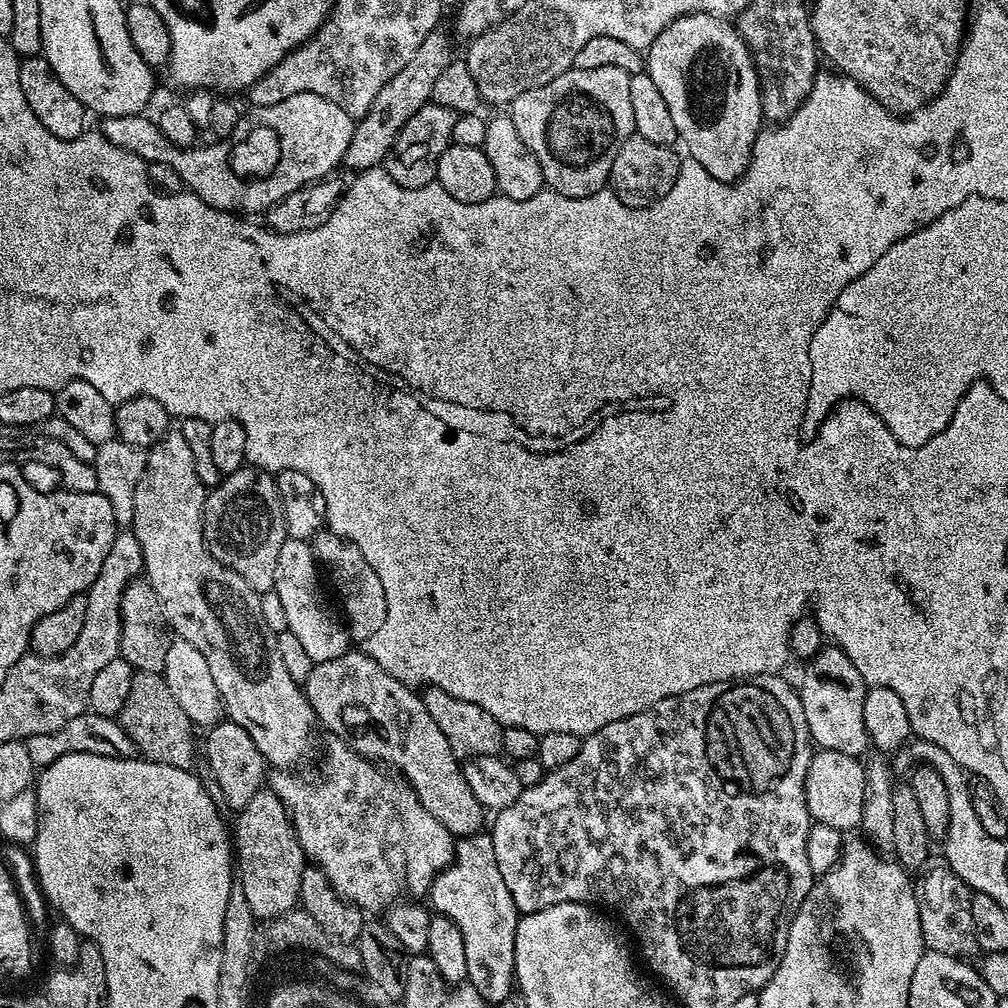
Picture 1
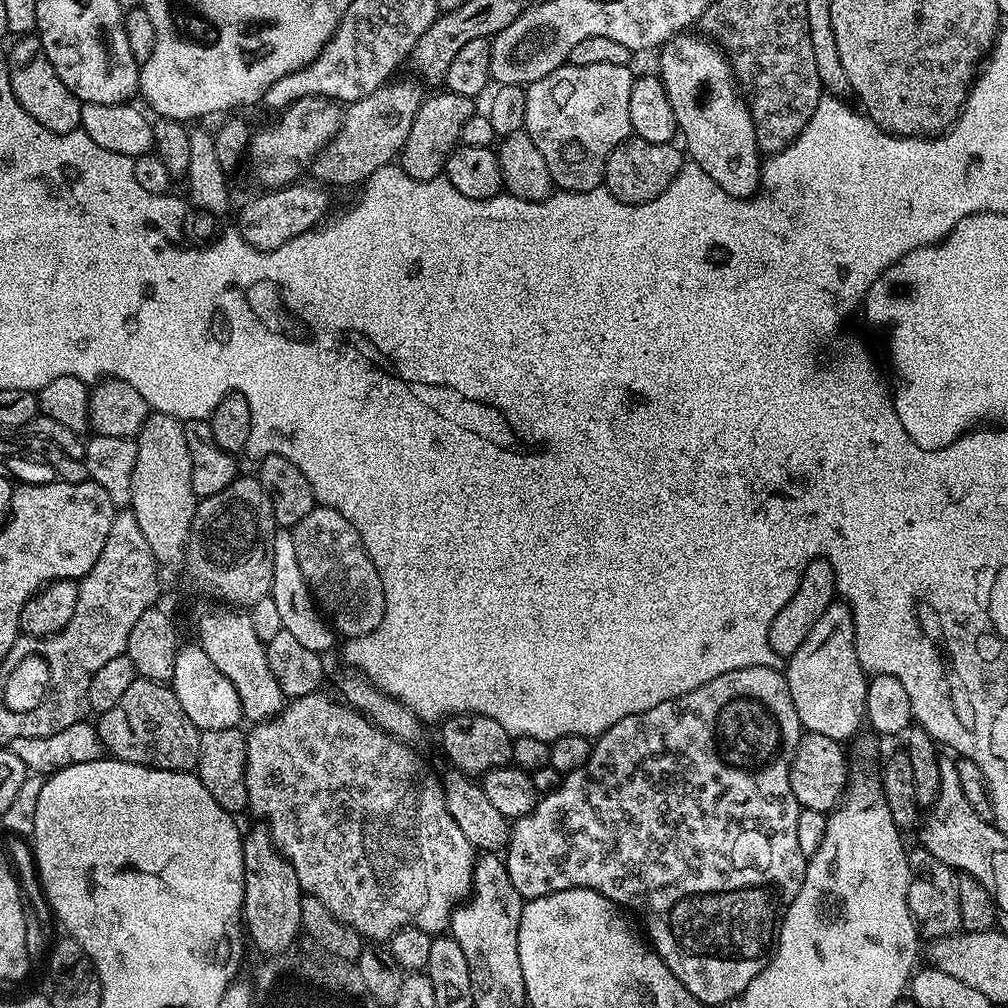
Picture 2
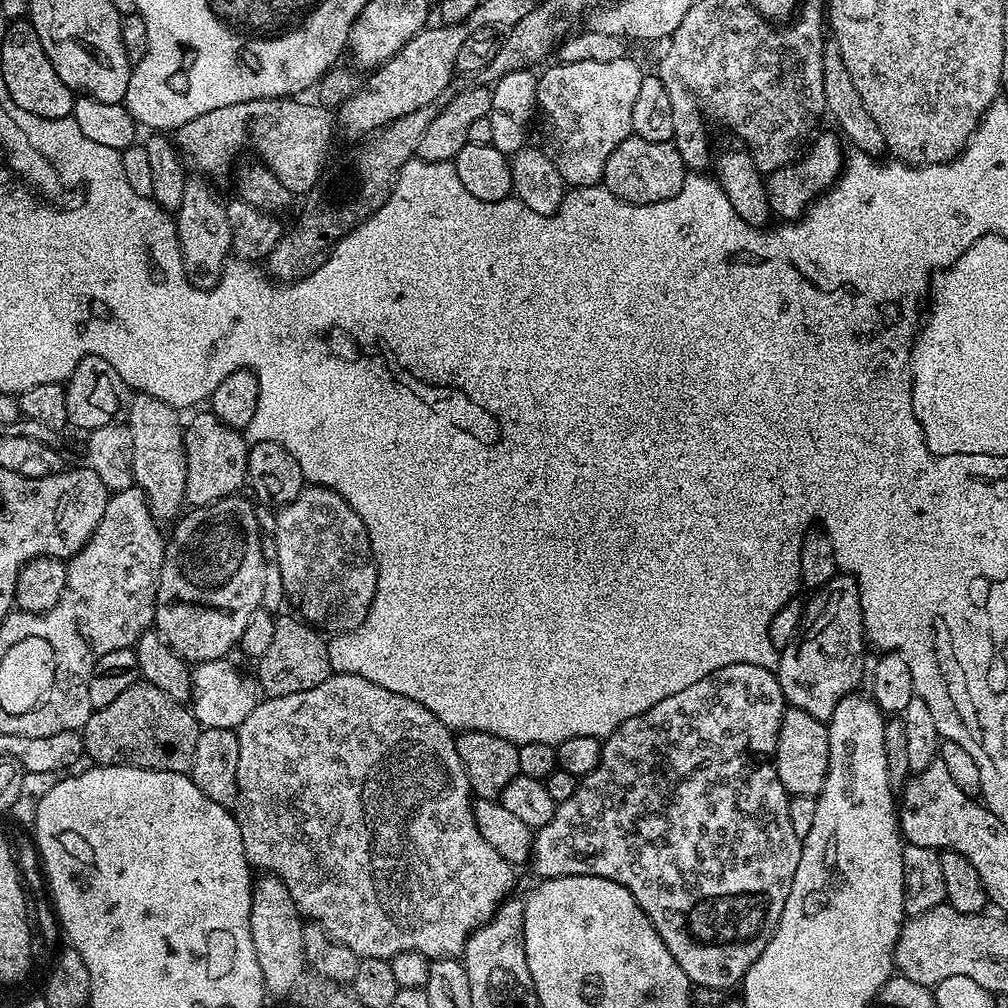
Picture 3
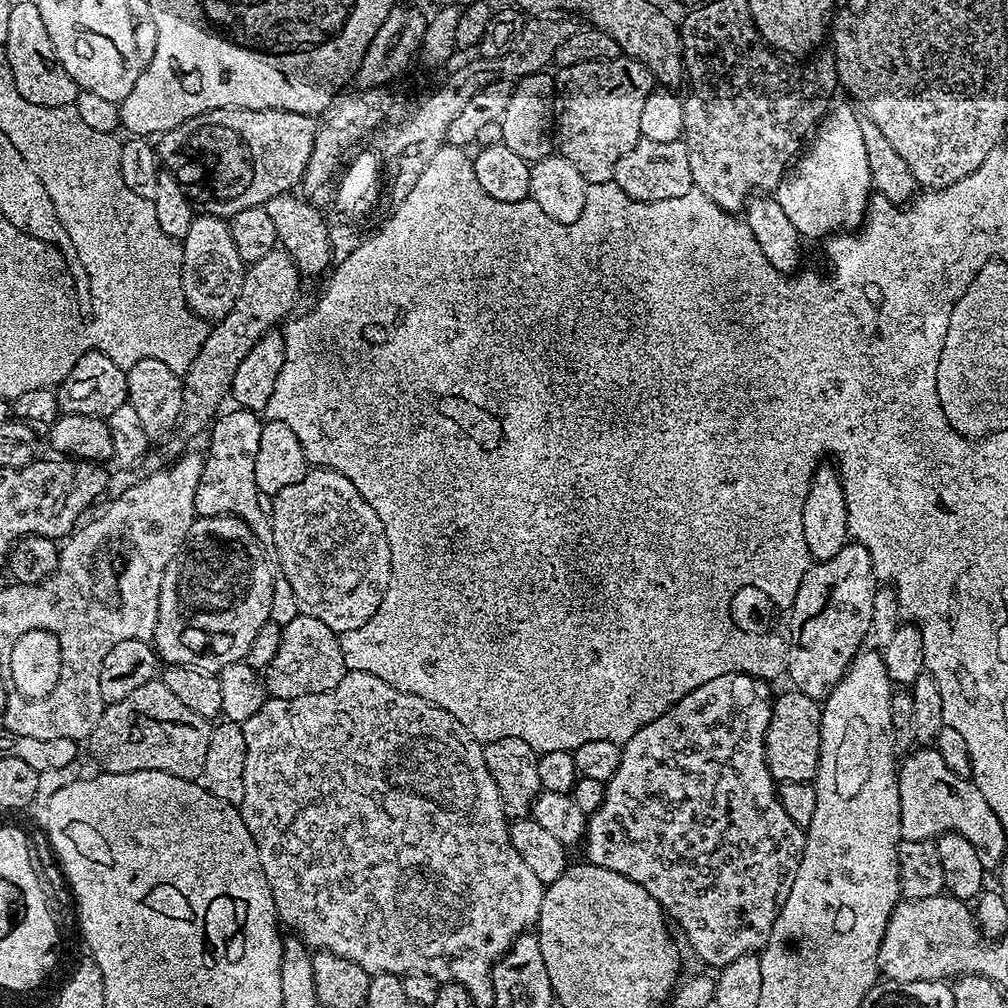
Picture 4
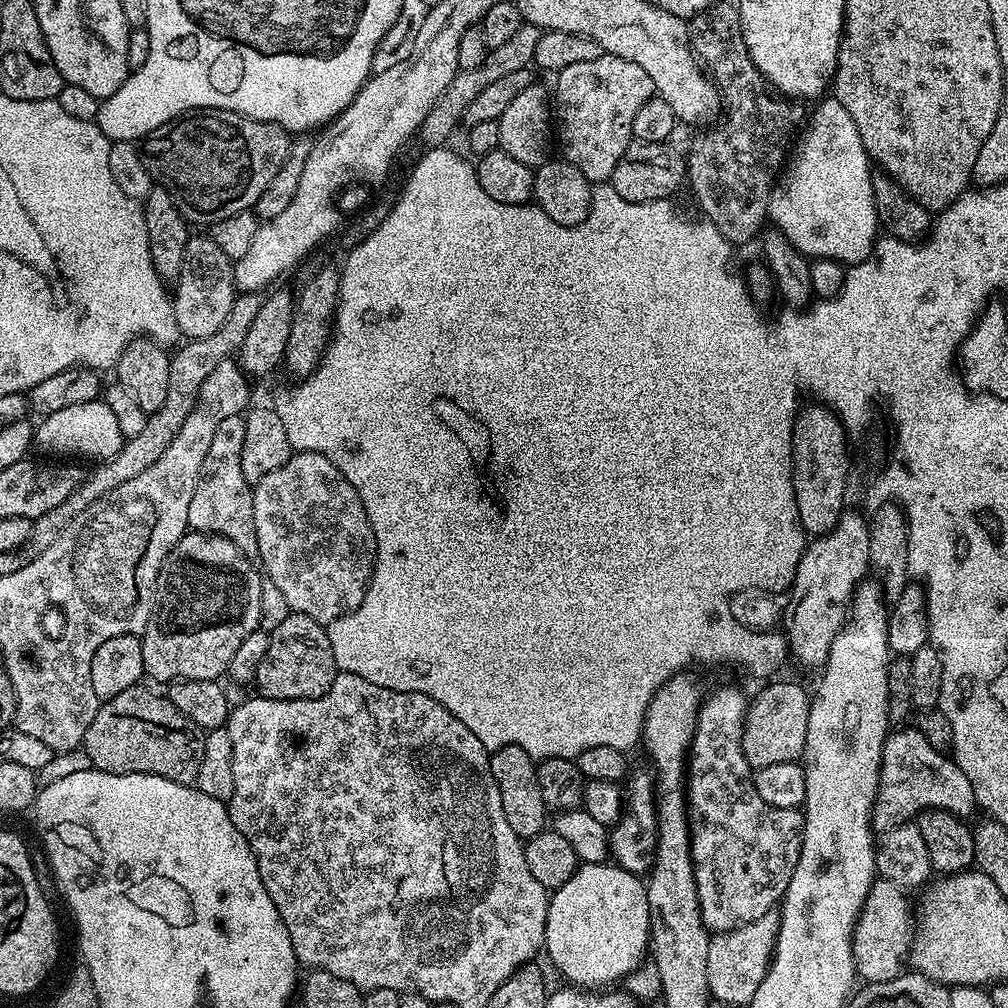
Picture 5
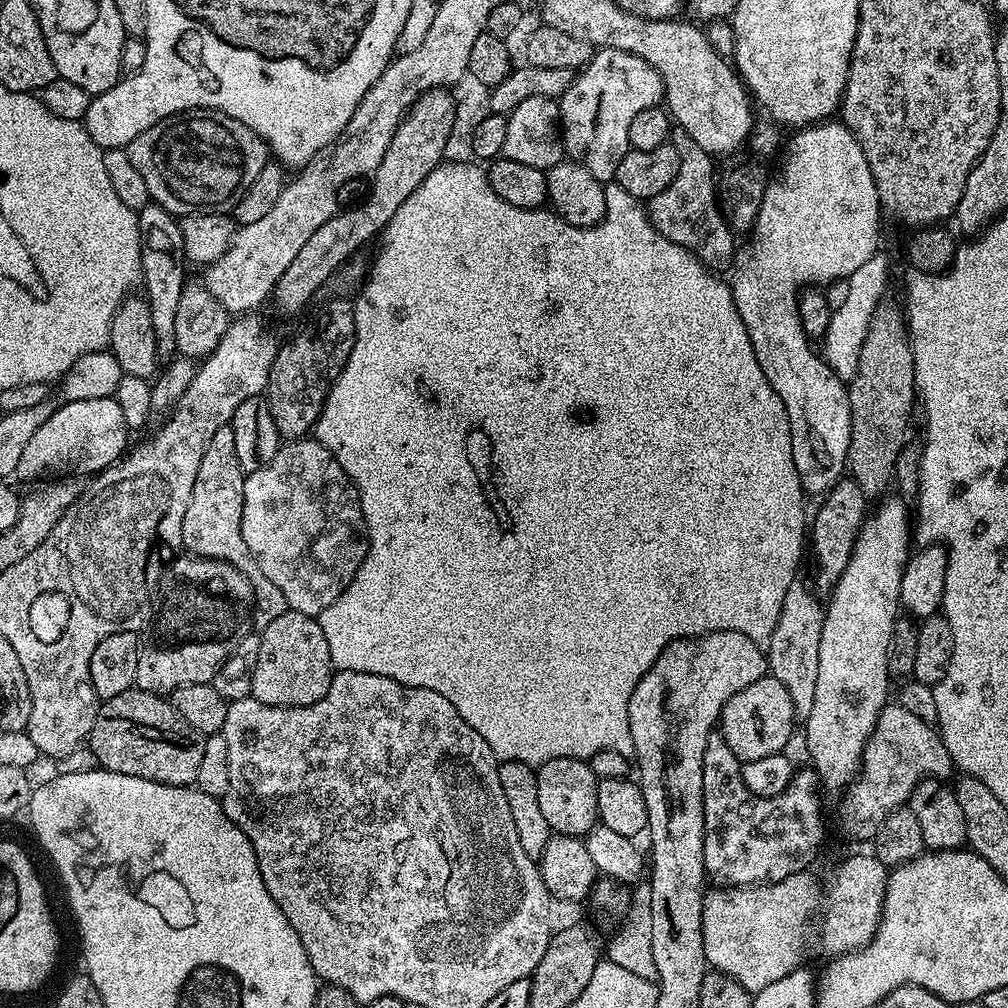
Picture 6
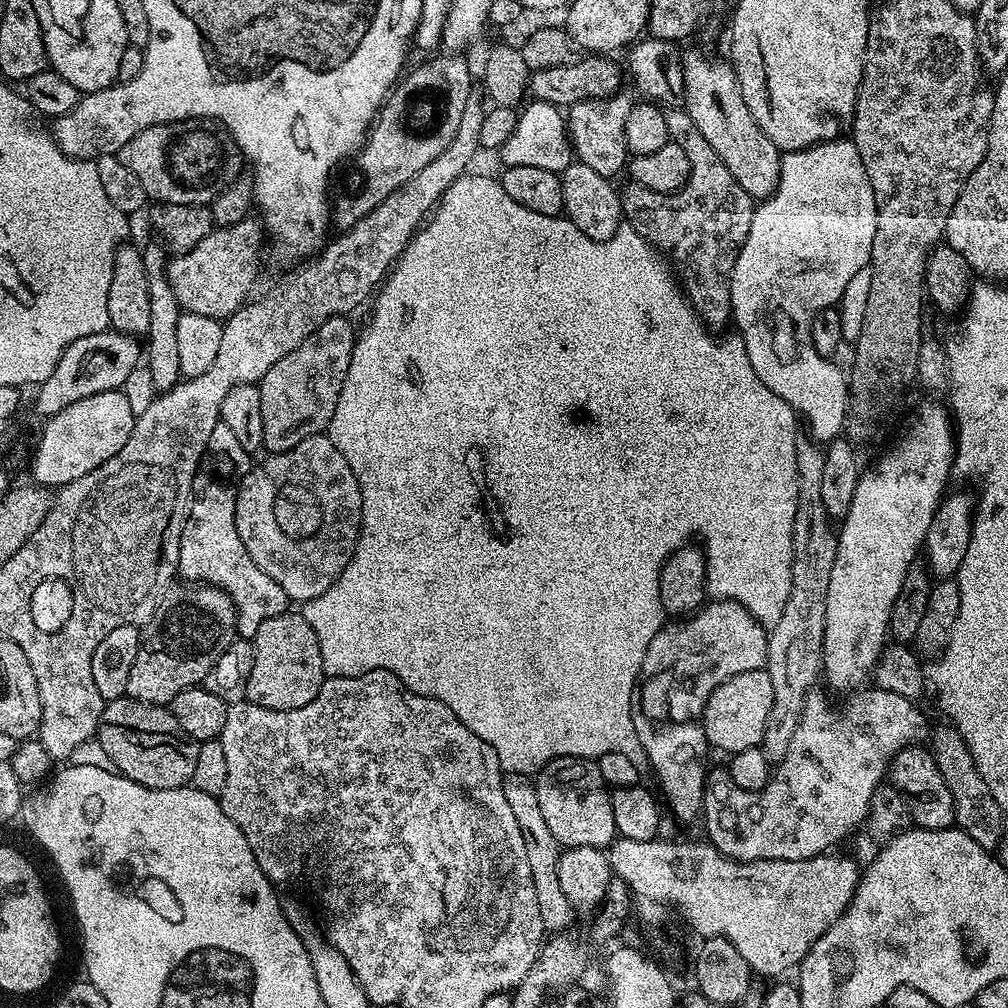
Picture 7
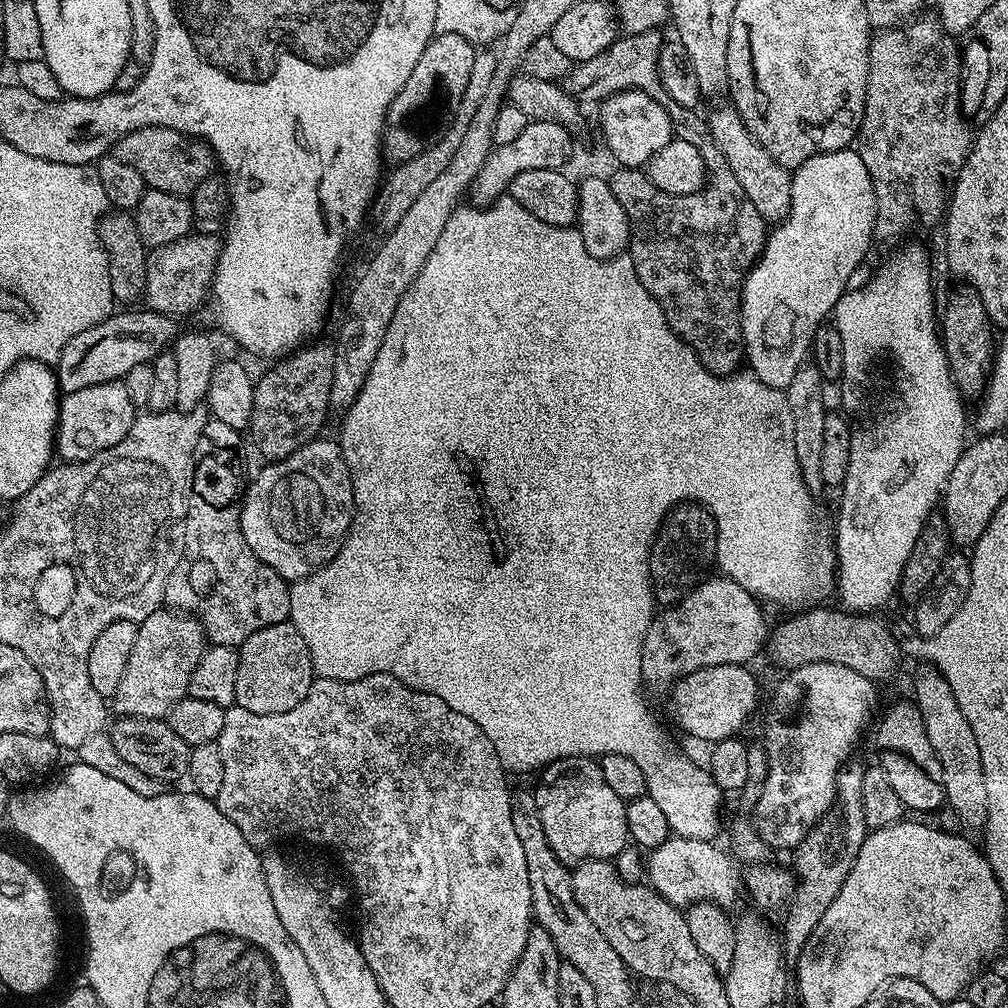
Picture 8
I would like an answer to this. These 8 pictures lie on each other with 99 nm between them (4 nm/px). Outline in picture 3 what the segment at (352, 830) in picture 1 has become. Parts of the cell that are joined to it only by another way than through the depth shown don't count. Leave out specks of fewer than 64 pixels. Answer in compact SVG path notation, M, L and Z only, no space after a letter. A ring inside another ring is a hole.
M338 672L328 676L326 682L318 682L318 686L313 686L311 690L302 690L298 694L270 696L261 699L259 703L257 703L256 708L250 711L249 717L241 722L236 732L236 737L238 738L238 798L236 799L234 815L240 827L242 846L244 847L244 853L246 854L249 865L251 865L253 869L263 870L265 873L277 876L282 882L286 882L286 890L290 890L290 898L294 898L296 908L300 911L301 917L303 917L305 921L313 924L320 924L322 930L326 930L332 939L337 940L342 946L354 950L356 956L365 960L378 958L379 960L387 961L391 961L392 957L400 952L417 952L432 960L459 957L464 951L469 934L492 919L492 917L499 912L500 905L503 904L505 900L509 899L511 892L508 891L511 890L512 883L516 880L515 874L512 873L515 872L513 865L508 864L506 858L502 858L502 854L498 854L498 850L494 850L494 846L490 846L490 842L486 842L486 838L482 838L482 834L478 834L478 826L474 822L474 814L472 813L472 805L474 803L472 784L468 781L467 770L464 769L467 768L466 761L458 754L456 736L454 735L453 729L447 728L433 712L426 710L426 706L422 706L402 694L394 694L390 690L378 686L372 680L367 680L361 676L355 676L354 674Z

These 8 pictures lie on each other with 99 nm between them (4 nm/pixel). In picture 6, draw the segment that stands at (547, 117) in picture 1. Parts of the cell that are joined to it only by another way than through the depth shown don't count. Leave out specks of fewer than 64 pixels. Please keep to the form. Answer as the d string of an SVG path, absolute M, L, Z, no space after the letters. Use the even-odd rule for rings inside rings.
M617 48L593 51L589 64L573 75L572 85L558 97L567 159L590 170L601 182L615 181L618 162L630 150L630 122L642 110L657 107L663 98L664 83L650 62Z

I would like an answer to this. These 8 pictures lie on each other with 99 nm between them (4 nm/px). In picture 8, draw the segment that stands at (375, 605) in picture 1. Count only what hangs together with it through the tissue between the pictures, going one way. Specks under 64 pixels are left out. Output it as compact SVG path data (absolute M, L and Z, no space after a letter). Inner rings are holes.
M317 438L314 440L311 440L310 443L304 444L301 446L298 450L294 450L294 454L290 454L285 458L285 460L278 460L275 462L268 462L265 463L263 466L264 469L261 470L260 473L257 474L256 477L251 477L250 483L245 487L243 493L242 493L242 503L240 505L240 529L242 530L242 534L246 538L246 546L250 546L250 550L254 550L254 554L258 554L258 558L262 558L262 562L266 562L266 566L270 566L270 570L274 570L277 572L280 577L283 578L283 580L287 580L289 582L295 582L297 580L301 580L302 578L306 578L307 576L313 576L319 568L324 568L326 565L333 560L334 557L338 554L338 550L343 546L344 539L348 536L348 527L352 525L352 515L356 512L356 503L354 502L354 494L352 493L352 473L348 469L348 463L346 462L346 458L344 457L344 451L340 449L339 443L335 439L332 440L324 440L325 438Z

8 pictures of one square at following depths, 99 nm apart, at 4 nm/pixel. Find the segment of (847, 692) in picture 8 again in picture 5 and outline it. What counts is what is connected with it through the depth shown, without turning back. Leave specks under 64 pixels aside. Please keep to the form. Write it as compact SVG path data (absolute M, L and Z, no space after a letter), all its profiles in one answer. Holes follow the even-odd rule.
M720 688L712 697L705 699L700 706L700 717L696 723L695 736L689 748L689 762L686 766L688 779L686 788L691 807L700 814L700 828L693 835L692 842L692 863L696 865L696 889L698 890L698 902L700 903L700 913L704 918L704 924L709 933L719 934L721 932L732 932L744 924L754 922L758 918L769 915L773 911L772 907L779 905L784 899L784 892L790 886L790 878L798 866L798 858L802 850L804 841L804 813L794 808L780 808L770 806L763 801L756 786L755 773L752 765L745 756L742 748L742 734L744 733L745 714L747 712L748 698L736 688ZM904 726L893 731L884 743L880 785L872 808L872 831L879 834L915 821L921 812L929 808L946 810L961 818L971 817L971 812L978 808L974 786L970 786L970 778L962 774L951 755L934 750L934 746L930 746L915 727Z

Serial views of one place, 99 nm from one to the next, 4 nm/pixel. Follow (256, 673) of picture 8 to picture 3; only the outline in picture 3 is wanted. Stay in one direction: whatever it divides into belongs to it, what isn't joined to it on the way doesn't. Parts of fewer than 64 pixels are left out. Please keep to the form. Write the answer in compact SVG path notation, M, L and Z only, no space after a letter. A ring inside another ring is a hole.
M281 615L277 619L270 650L266 650L266 654L258 661L260 667L258 684L265 697L285 696L298 694L302 690L311 690L313 686L318 686L318 682L326 682L326 678L333 675L325 637L320 637L323 635L313 625L295 615L292 616Z

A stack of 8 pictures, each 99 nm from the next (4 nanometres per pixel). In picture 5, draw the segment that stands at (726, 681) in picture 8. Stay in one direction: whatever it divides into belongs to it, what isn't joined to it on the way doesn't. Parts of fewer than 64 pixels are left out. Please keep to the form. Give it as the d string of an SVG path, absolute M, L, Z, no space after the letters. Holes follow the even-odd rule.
M777 679L751 697L745 714L742 748L753 769L778 766L778 762L799 761L806 746L806 726L810 722L810 692L800 684Z

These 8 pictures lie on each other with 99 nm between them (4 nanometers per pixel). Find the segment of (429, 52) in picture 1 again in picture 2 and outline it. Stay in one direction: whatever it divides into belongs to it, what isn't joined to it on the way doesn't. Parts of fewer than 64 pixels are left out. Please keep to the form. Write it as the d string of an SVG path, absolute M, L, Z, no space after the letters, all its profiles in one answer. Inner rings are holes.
M393 79L374 90L374 94L353 100L343 109L336 137L312 160L310 173L313 181L324 186L360 186L370 178L370 174L374 174L374 170L393 163L399 157L402 146L406 146L406 138L410 138L410 126L414 126L420 104L426 98L425 85L419 79L411 79Z

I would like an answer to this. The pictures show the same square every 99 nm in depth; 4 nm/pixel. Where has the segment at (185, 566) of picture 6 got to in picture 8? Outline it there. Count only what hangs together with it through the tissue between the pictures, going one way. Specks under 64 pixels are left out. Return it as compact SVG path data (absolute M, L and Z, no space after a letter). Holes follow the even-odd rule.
M168 606L157 608L154 614L139 621L130 662L126 662L122 682L110 700L111 711L117 717L165 719L169 710L188 695L194 666L198 666L205 647L204 627L195 616Z

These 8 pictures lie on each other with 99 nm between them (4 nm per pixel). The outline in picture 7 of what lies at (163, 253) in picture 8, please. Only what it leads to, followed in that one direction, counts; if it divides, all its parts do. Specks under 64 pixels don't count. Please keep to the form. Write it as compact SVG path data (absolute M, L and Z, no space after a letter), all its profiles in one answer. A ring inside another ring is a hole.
M249 218L242 222L234 222L234 226L225 228L213 227L212 232L206 234L202 242L198 242L198 246L173 255L169 259L166 269L168 281L174 290L174 298L178 298L183 311L206 314L208 318L223 322L236 313L242 305L248 303L253 295L252 287L256 284L256 275L260 272L260 243L266 240L266 232L261 221L255 219Z

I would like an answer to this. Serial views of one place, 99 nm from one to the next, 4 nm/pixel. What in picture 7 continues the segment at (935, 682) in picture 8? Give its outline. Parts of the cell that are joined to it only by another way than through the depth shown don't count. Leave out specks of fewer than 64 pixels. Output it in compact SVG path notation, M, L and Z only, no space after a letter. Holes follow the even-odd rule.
M947 722L941 724L941 728L931 729L930 751L934 762L938 762L938 770L942 770L942 778L946 778L946 790L950 790L950 798L954 802L955 827L970 834L978 846L989 850L999 849L1000 839L1006 830L1006 817L998 802L994 802L994 794L990 794L986 778L978 774L978 766L974 766L974 754L970 754L962 734L958 734L958 730Z

